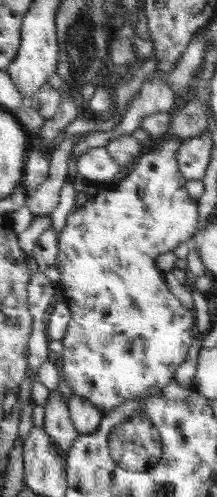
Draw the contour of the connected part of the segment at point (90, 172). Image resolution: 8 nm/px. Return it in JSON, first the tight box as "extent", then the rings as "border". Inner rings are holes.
{"extent":[75,146,121,181],"border":[[[105,146],[88,149],[79,156],[75,165],[81,175],[93,181],[111,181],[121,171],[121,166],[113,160],[113,156],[105,150]]]}

